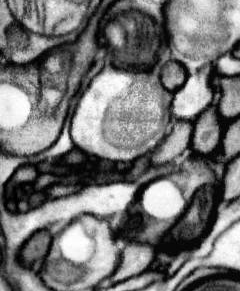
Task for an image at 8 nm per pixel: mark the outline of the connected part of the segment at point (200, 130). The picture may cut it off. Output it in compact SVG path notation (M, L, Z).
M208 108L196 122L194 122L194 134L192 134L192 152L194 156L210 158L222 140L222 122L218 118L216 108Z

